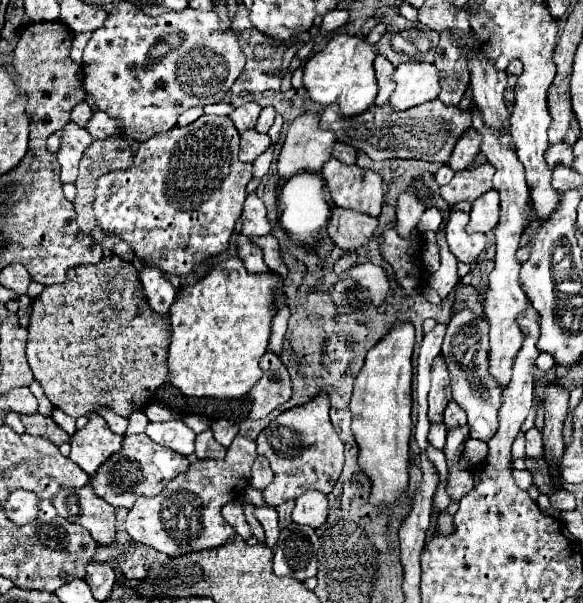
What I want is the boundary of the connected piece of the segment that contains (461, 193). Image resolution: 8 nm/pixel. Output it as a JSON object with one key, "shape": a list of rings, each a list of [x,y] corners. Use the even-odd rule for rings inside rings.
{"shape":[[[489,163],[457,171],[453,179],[441,187],[441,197],[447,201],[449,207],[457,205],[459,201],[475,201],[479,195],[489,191],[491,177],[495,173],[495,167]]]}

